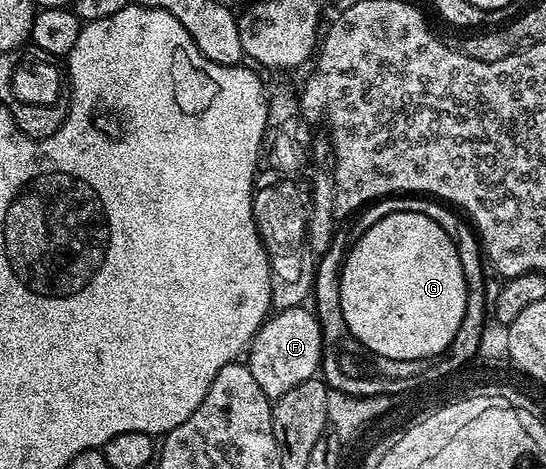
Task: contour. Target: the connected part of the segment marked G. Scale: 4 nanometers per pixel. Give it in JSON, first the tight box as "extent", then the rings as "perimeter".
{"extent":[339,212,467,361],"perimeter":[[[393,212],[383,217],[352,240],[340,276],[339,297],[345,330],[381,361],[436,360],[449,350],[467,309],[467,276],[463,273],[463,265],[459,265],[459,253],[455,253],[451,237],[447,237],[430,217],[415,212]]]}

